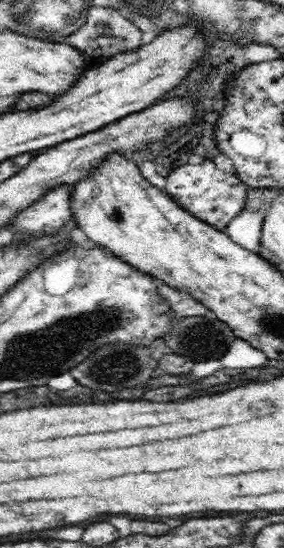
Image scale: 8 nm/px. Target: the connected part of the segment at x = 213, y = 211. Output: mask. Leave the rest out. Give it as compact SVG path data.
M205 160L203 164L185 164L172 170L165 178L165 190L169 192L175 202L185 206L195 217L204 220L217 230L223 231L227 224L237 216L243 208L246 208L245 199L248 194L247 186L233 173L225 173L218 169L211 160Z

